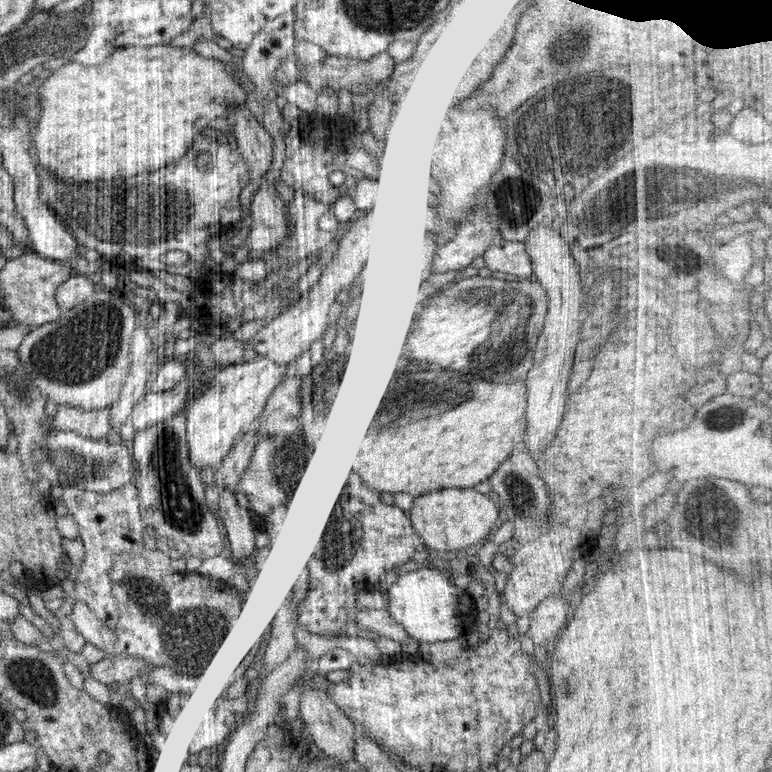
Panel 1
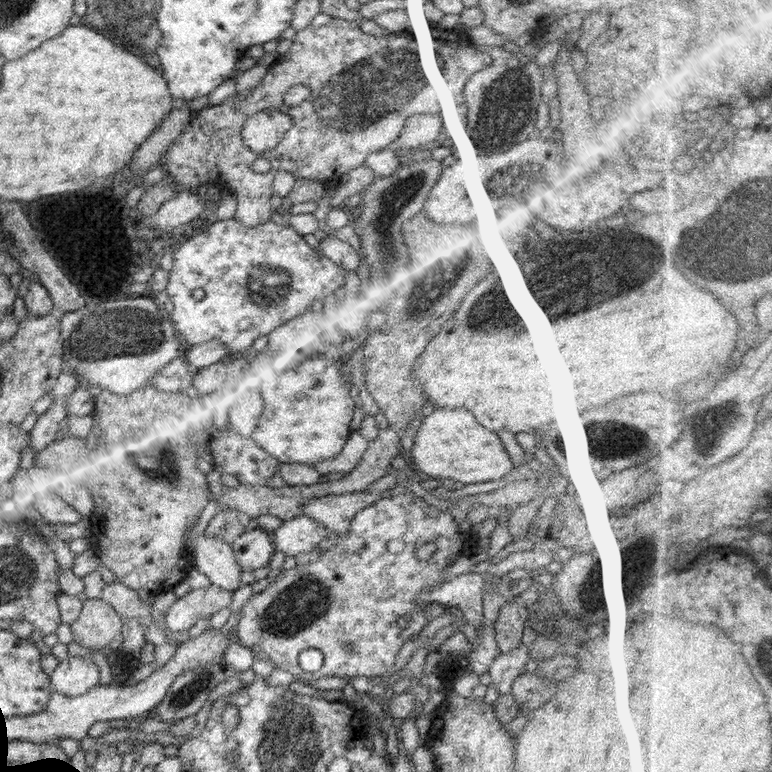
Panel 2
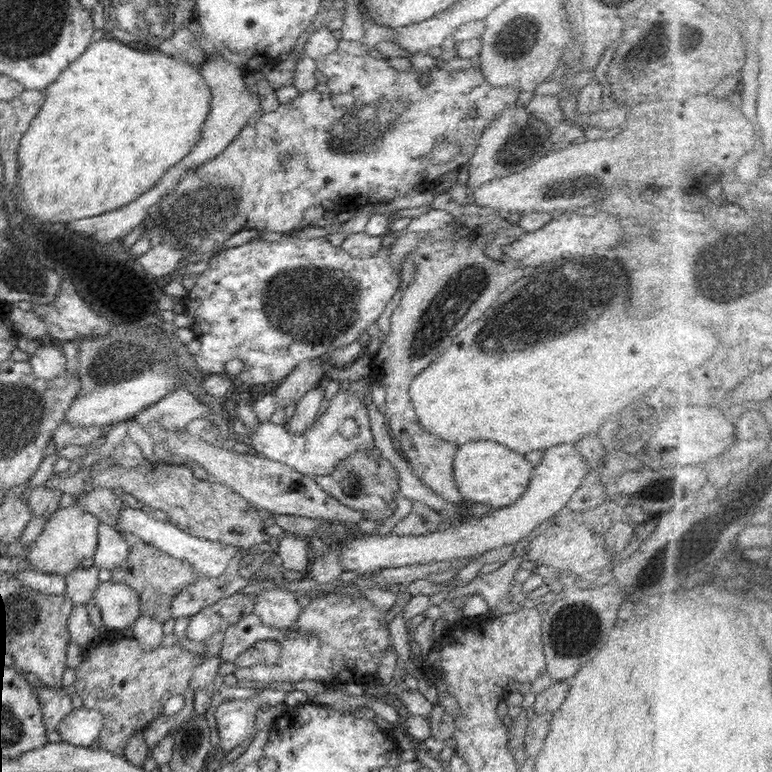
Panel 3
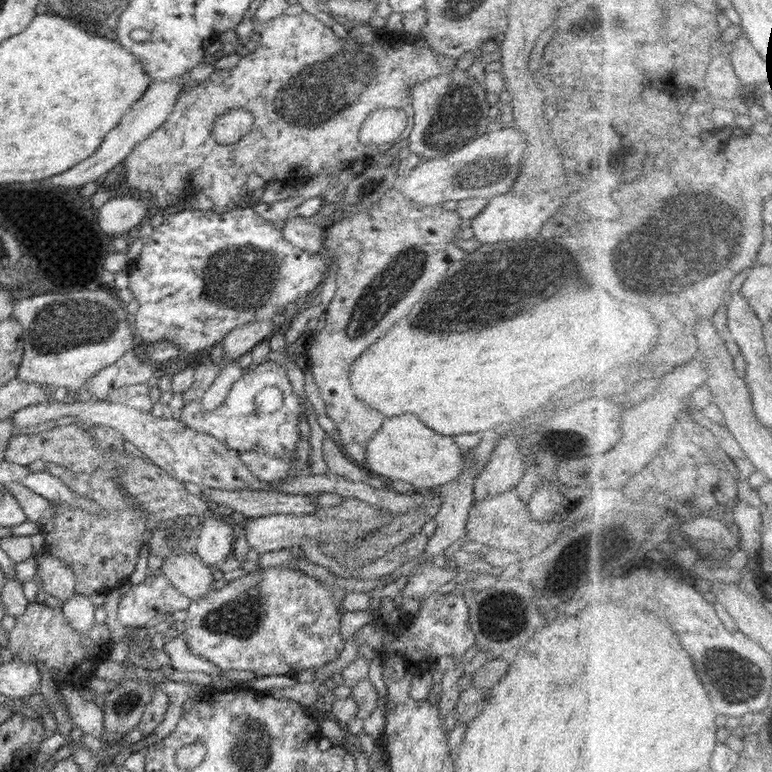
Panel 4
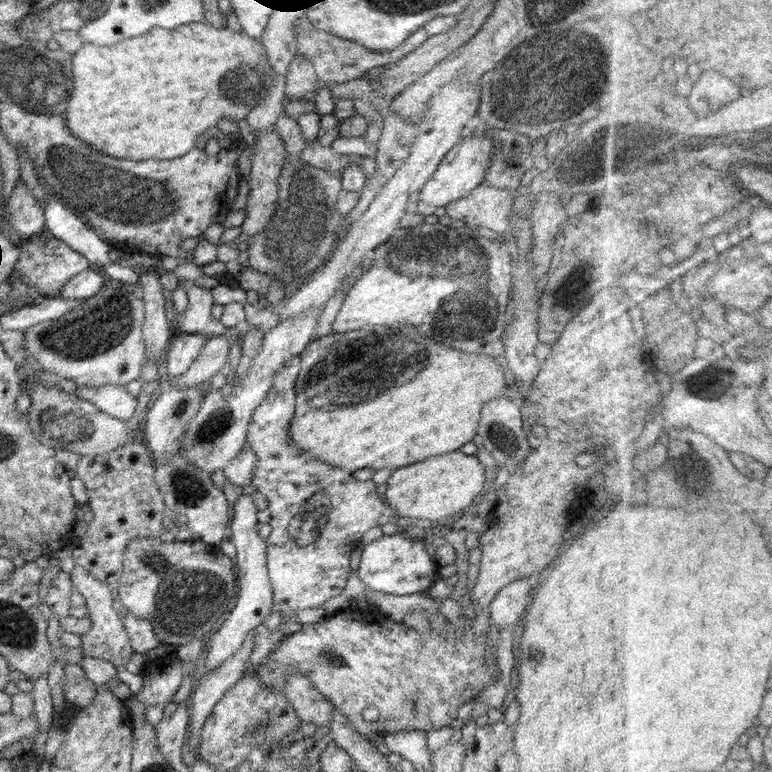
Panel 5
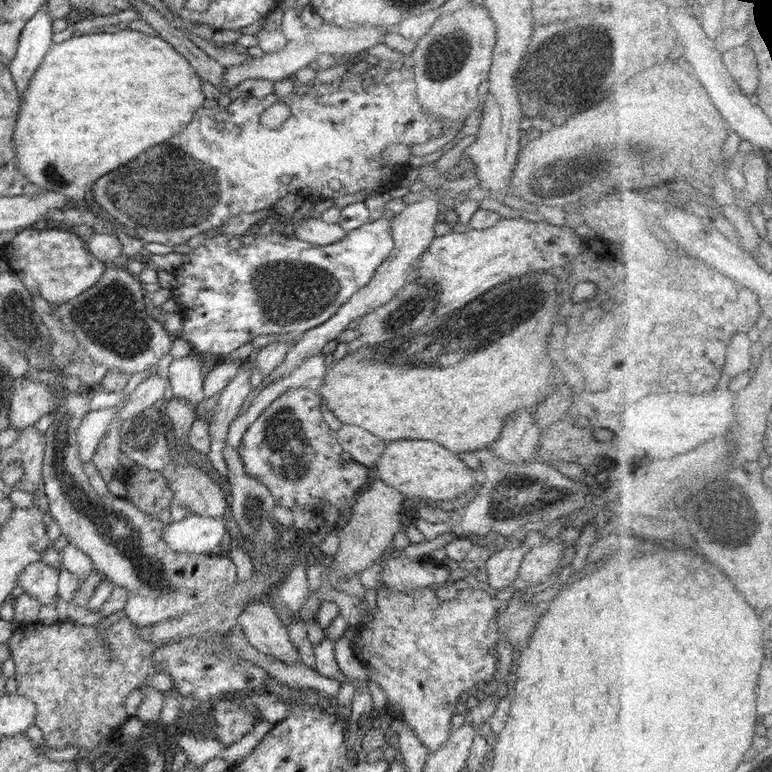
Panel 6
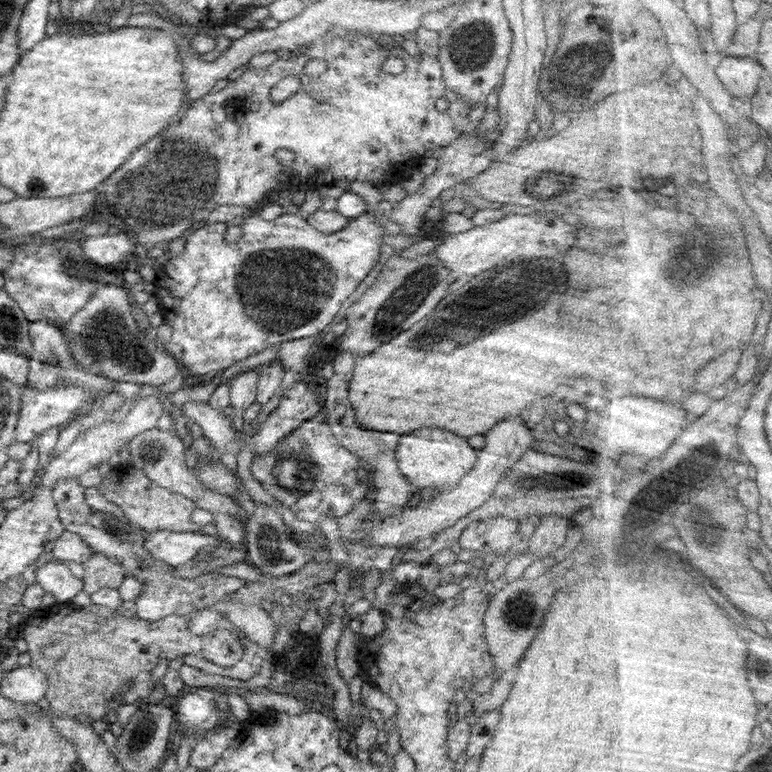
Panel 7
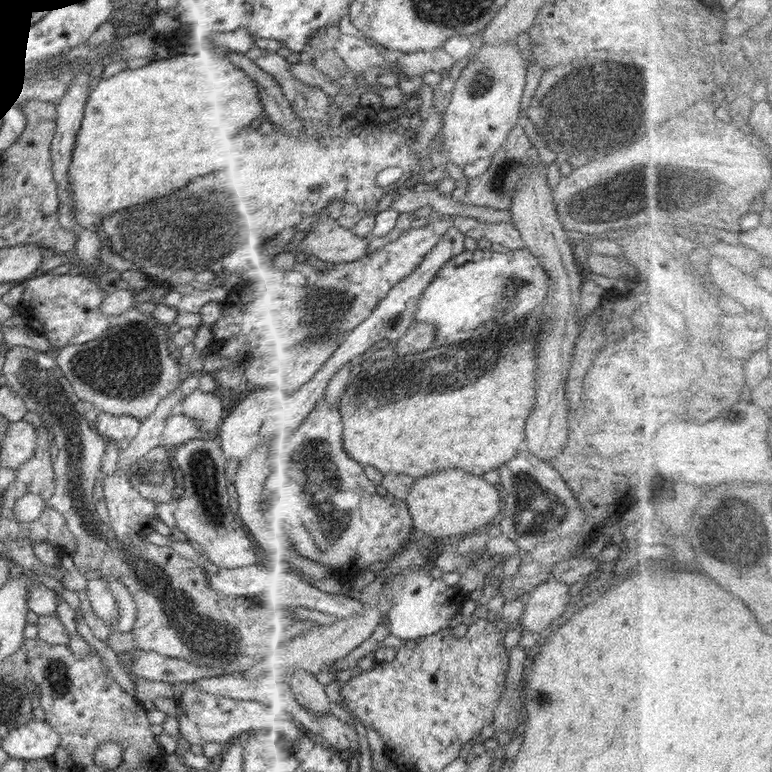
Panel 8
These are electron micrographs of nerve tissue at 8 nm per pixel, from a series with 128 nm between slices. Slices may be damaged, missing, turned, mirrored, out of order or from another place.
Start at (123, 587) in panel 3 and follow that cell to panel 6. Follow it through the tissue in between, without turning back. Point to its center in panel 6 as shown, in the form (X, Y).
(42, 582)

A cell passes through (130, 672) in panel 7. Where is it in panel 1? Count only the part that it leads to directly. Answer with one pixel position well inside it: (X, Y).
(73, 728)

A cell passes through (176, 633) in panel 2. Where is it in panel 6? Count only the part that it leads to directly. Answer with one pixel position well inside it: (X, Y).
(132, 549)

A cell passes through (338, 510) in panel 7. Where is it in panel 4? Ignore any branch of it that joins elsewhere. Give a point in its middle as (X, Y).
(266, 468)

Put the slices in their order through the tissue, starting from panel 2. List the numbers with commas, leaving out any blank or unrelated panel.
2, 4, 3, 7, 6, 8, 1, 5

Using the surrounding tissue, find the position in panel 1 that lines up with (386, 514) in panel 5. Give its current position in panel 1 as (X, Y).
(408, 548)

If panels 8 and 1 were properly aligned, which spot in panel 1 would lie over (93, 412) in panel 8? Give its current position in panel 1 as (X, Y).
(56, 403)

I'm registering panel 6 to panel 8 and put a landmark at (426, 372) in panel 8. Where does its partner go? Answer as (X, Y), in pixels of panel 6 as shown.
(404, 350)

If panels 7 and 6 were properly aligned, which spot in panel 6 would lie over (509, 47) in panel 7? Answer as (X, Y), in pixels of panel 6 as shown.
(494, 40)

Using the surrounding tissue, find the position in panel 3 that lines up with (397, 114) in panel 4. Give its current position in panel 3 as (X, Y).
(460, 137)

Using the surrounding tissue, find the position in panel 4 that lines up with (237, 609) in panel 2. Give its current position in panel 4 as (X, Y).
(193, 607)

